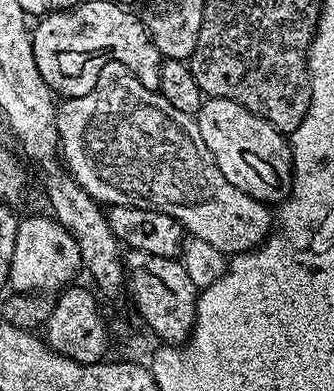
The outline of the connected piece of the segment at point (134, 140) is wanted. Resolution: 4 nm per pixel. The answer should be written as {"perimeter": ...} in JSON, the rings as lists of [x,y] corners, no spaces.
{"perimeter":[[[111,67],[106,73],[86,95],[68,97],[58,106],[56,127],[61,161],[72,179],[104,206],[132,205],[161,211],[177,219],[194,240],[209,243],[209,247],[217,247],[225,255],[258,249],[272,232],[272,210],[270,213],[264,202],[237,191],[221,175],[221,167],[217,167],[209,147],[205,147],[205,139],[201,139],[198,120],[173,107],[160,92],[145,87],[127,69]]]}

